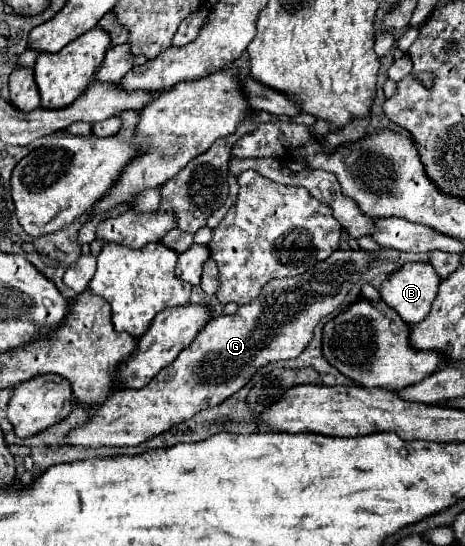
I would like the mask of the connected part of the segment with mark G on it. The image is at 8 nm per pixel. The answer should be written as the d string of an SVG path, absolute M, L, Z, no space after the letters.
M338 249L326 261L320 261L314 269L308 269L298 277L270 281L262 289L262 295L256 301L242 305L236 315L220 315L212 319L194 343L146 387L126 387L112 393L90 421L70 431L68 443L82 447L134 447L194 417L198 411L226 401L248 383L258 367L298 357L310 343L314 327L326 315L336 311L352 285L378 263L382 261L376 259L372 251Z

